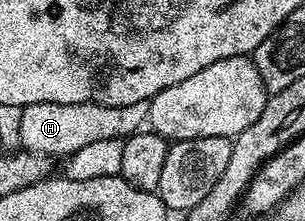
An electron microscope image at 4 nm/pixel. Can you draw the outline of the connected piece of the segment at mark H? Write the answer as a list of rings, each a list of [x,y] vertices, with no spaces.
[[[138,100],[128,105],[84,104],[32,104],[23,107],[18,120],[18,136],[27,153],[43,154],[49,158],[72,155],[87,145],[101,140],[124,140],[140,130],[148,121],[150,100]]]

